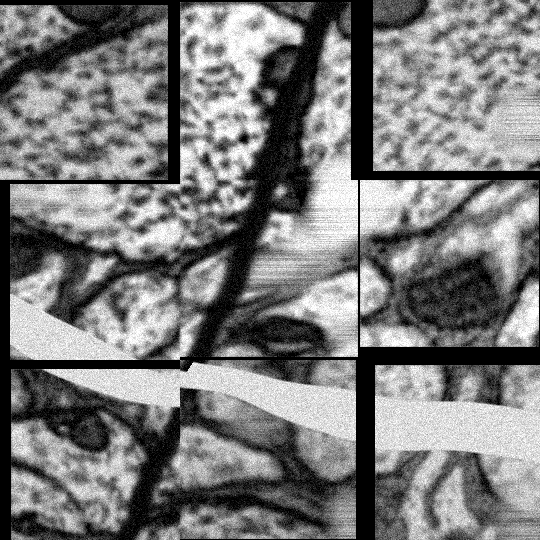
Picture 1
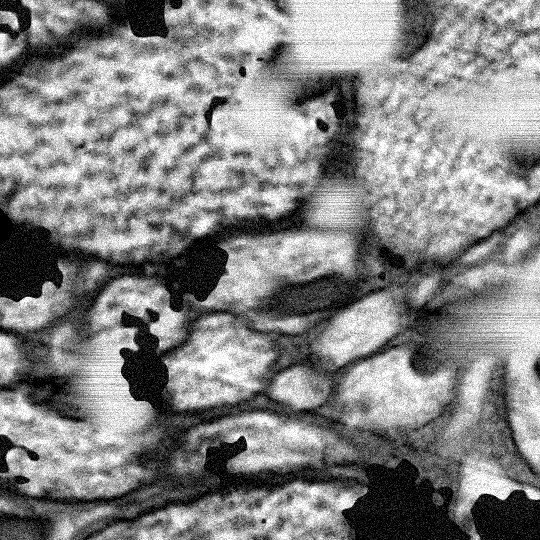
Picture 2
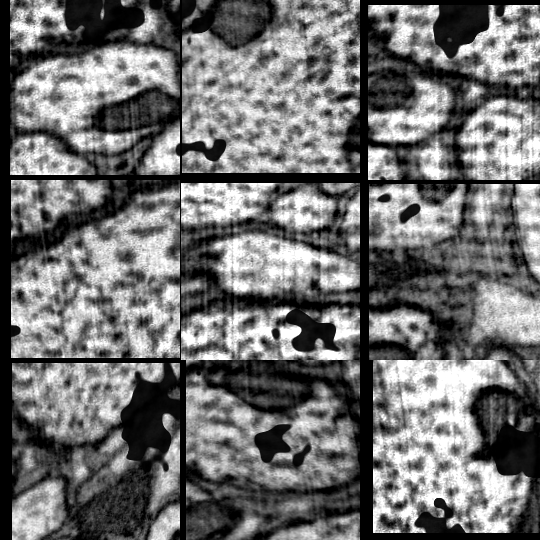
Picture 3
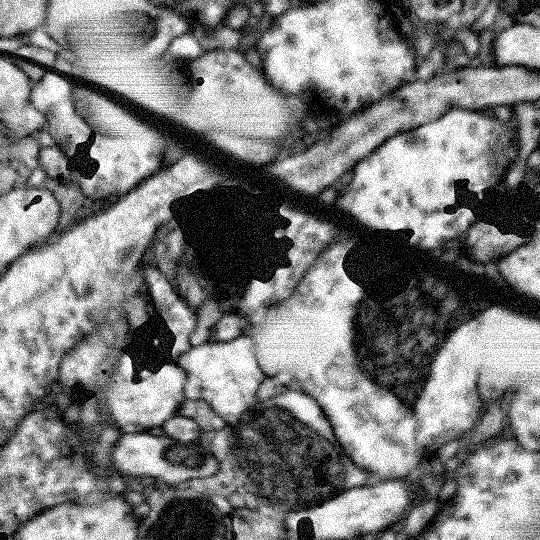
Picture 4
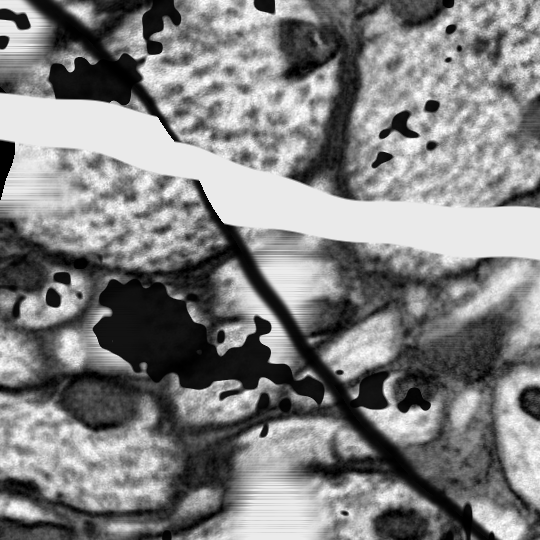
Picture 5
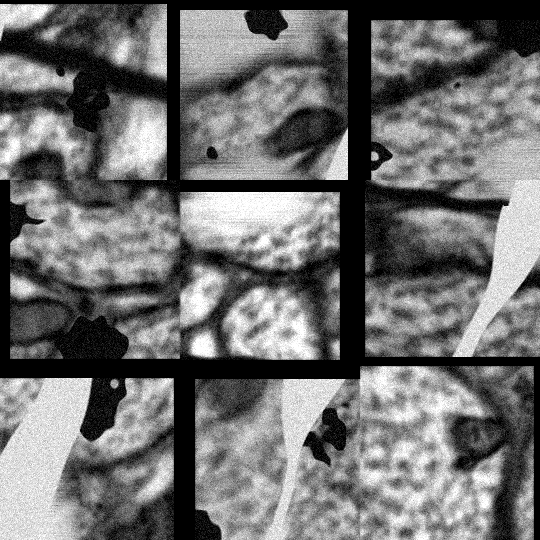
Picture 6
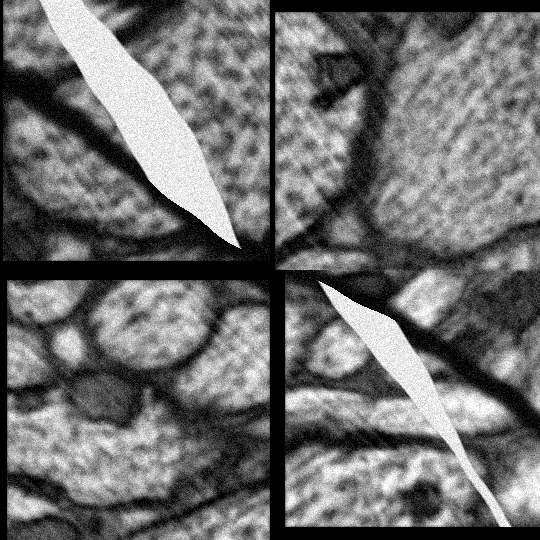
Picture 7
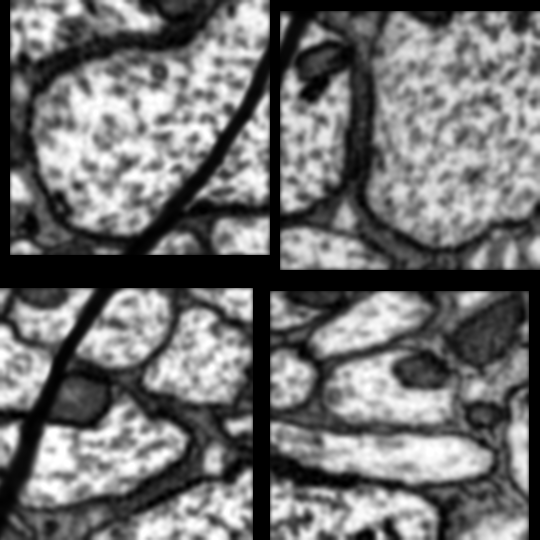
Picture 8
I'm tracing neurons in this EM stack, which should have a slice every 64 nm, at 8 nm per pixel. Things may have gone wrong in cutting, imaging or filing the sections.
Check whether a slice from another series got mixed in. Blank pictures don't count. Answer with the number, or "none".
4

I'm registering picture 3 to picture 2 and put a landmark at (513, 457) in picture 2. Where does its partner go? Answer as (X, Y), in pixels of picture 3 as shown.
(525, 276)

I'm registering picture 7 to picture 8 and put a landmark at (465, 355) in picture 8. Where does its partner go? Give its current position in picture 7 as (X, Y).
(509, 319)

